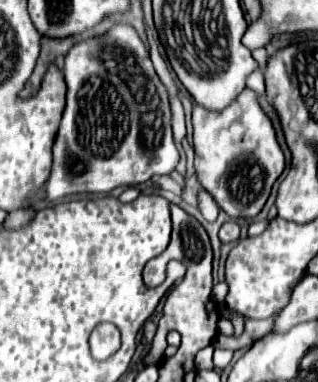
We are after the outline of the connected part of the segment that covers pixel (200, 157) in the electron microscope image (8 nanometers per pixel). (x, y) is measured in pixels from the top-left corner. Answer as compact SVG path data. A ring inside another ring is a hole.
M246 88L222 112L210 112L194 104L192 124L196 150L194 168L200 184L228 216L254 218L264 208L272 184L286 168L286 158L276 140L276 130L260 106L258 94Z

